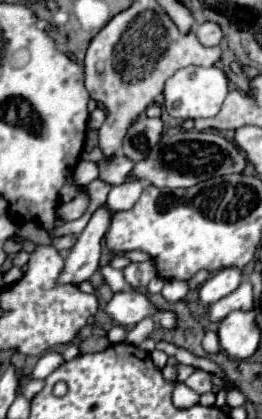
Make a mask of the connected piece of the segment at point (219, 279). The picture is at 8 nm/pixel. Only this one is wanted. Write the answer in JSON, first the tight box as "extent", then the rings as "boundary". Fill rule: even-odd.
{"extent":[199,268,243,308],"boundary":[[[221,268],[217,272],[213,272],[205,284],[201,284],[199,288],[199,300],[205,308],[209,308],[213,302],[225,298],[227,294],[231,294],[239,284],[241,284],[243,276],[239,268]]]}

